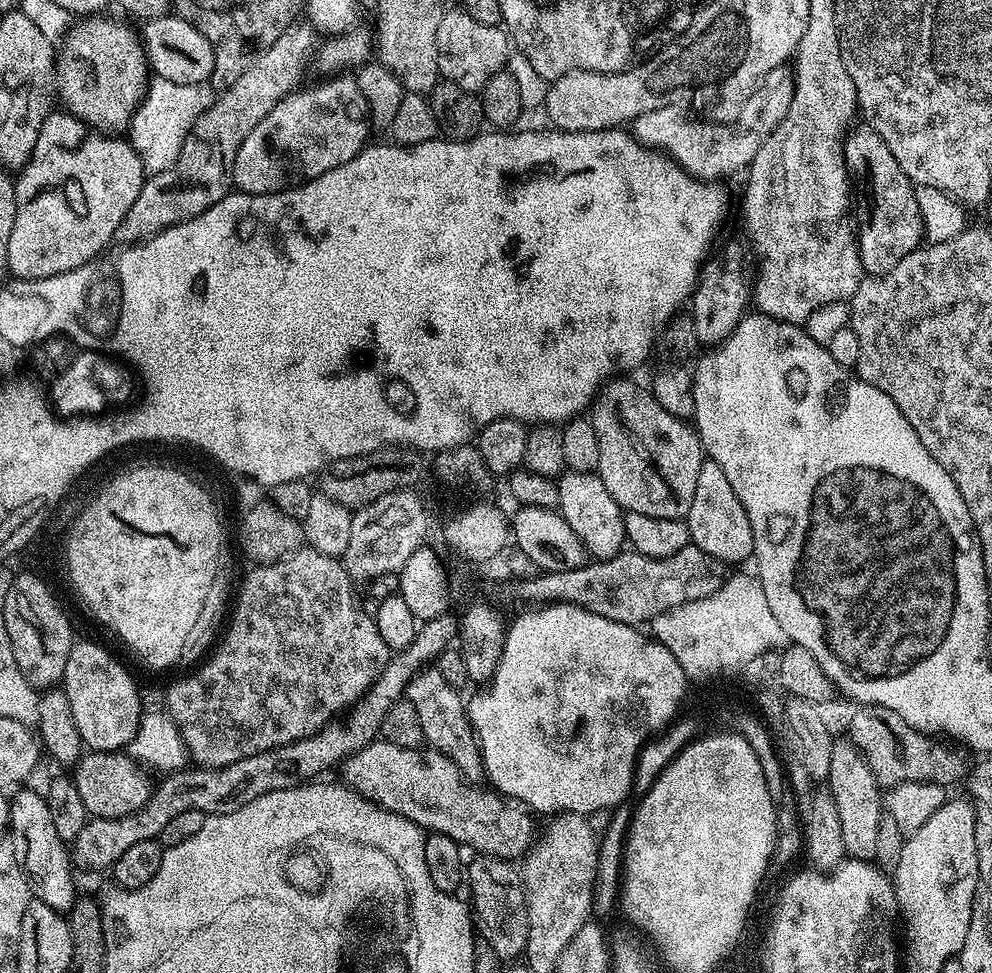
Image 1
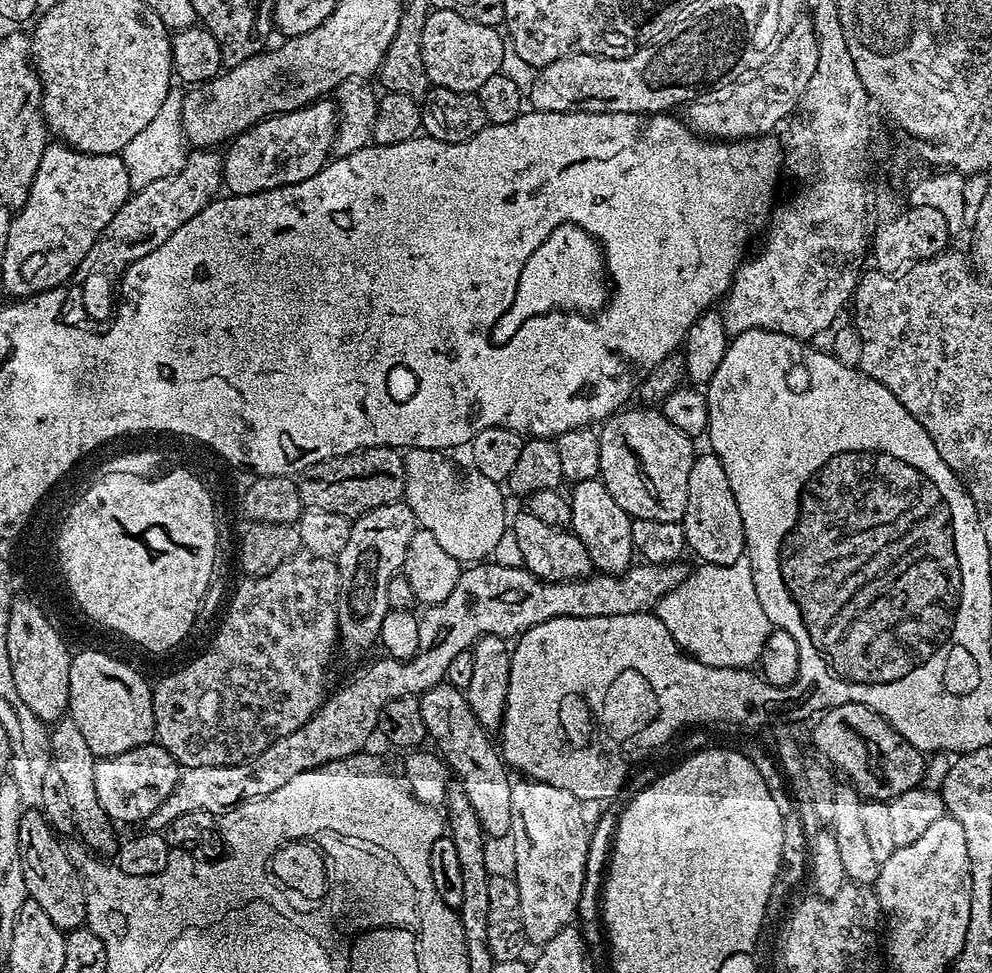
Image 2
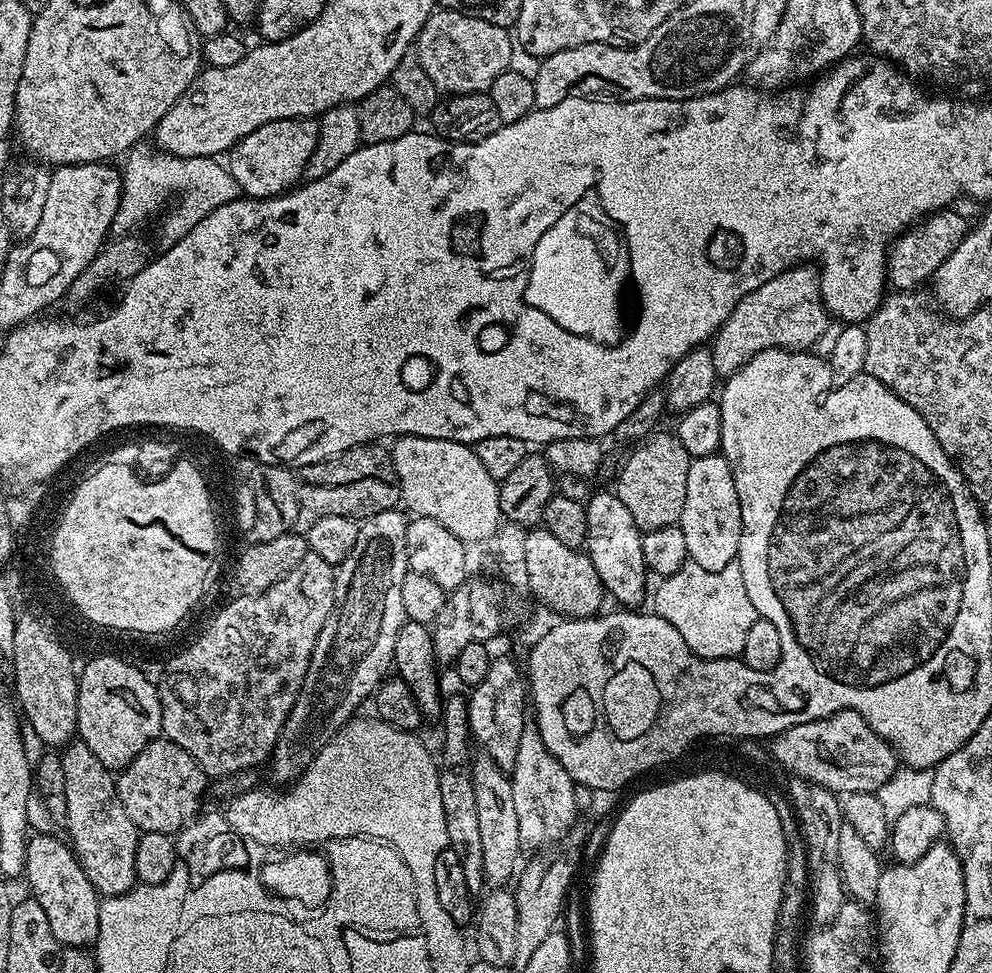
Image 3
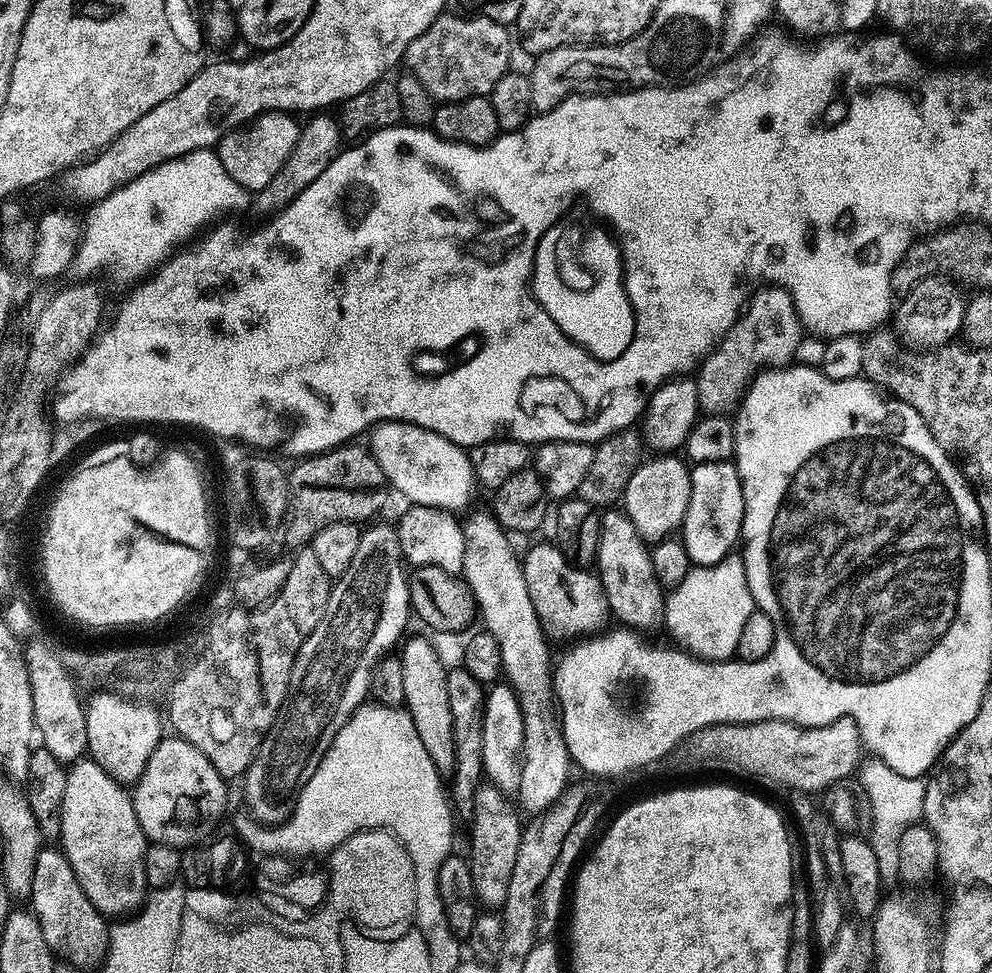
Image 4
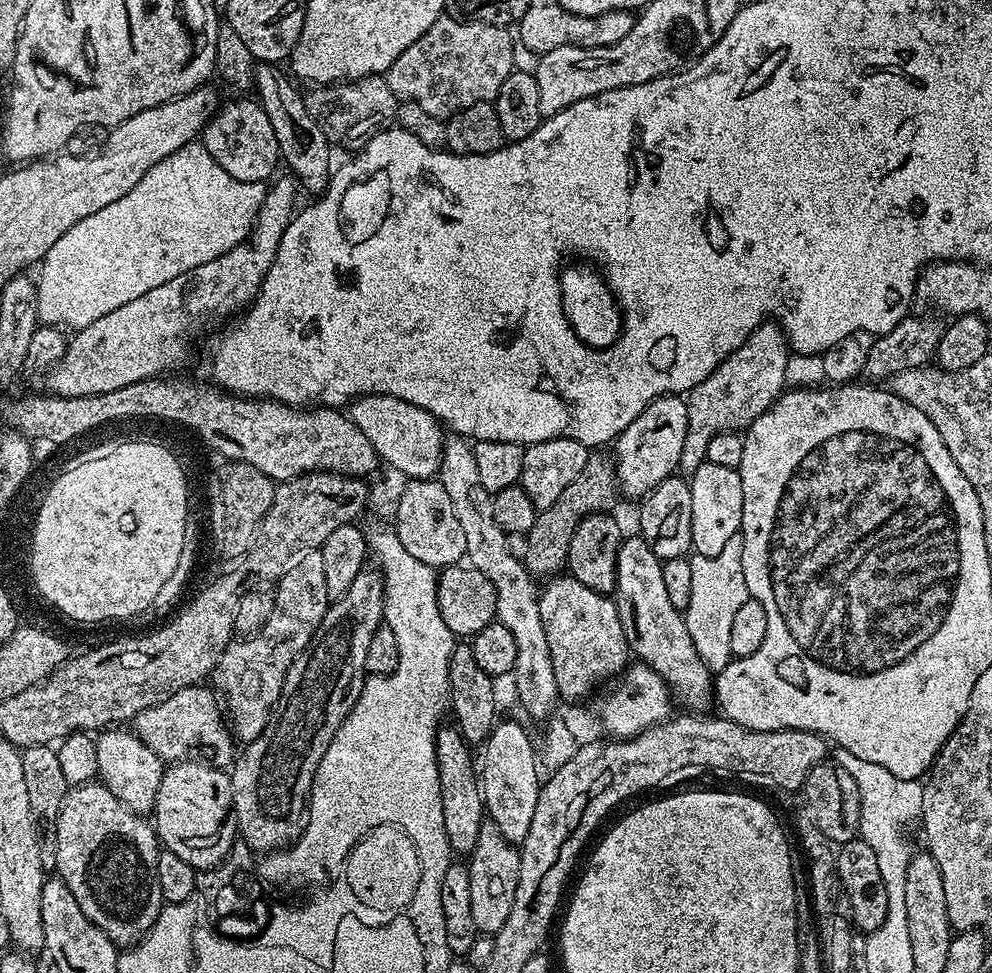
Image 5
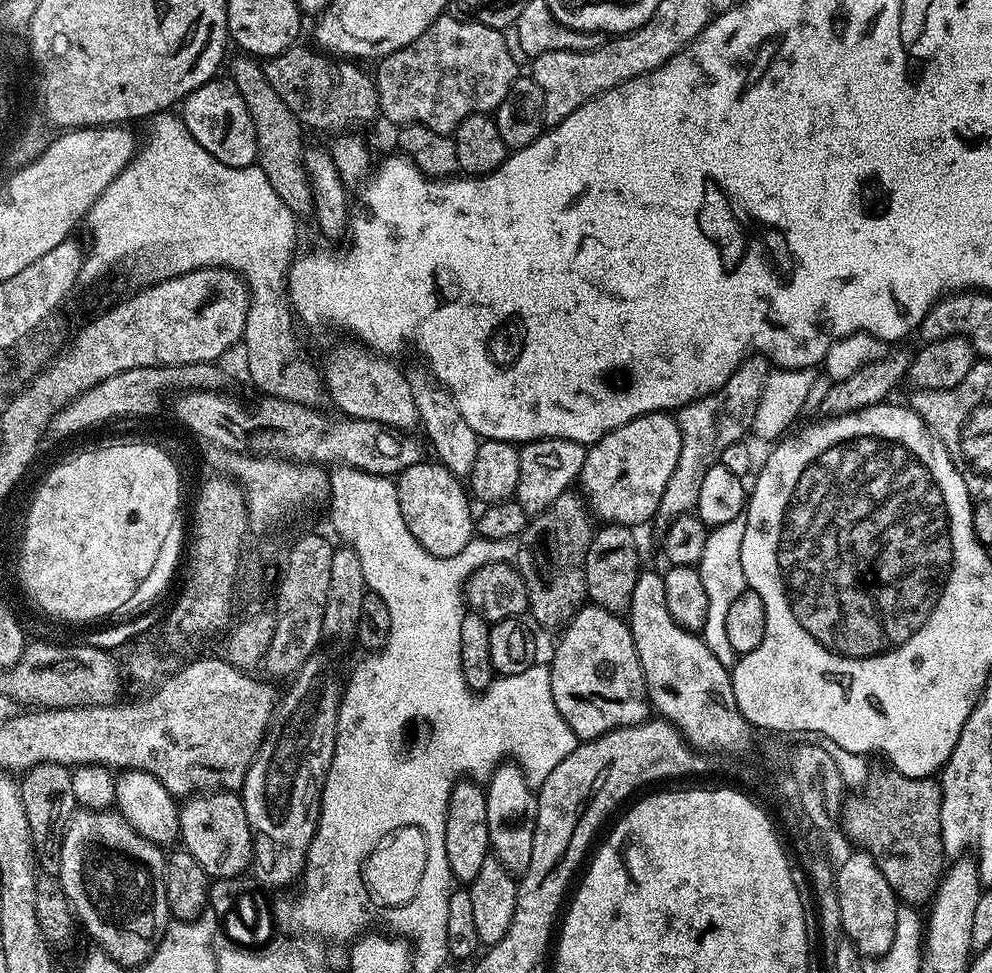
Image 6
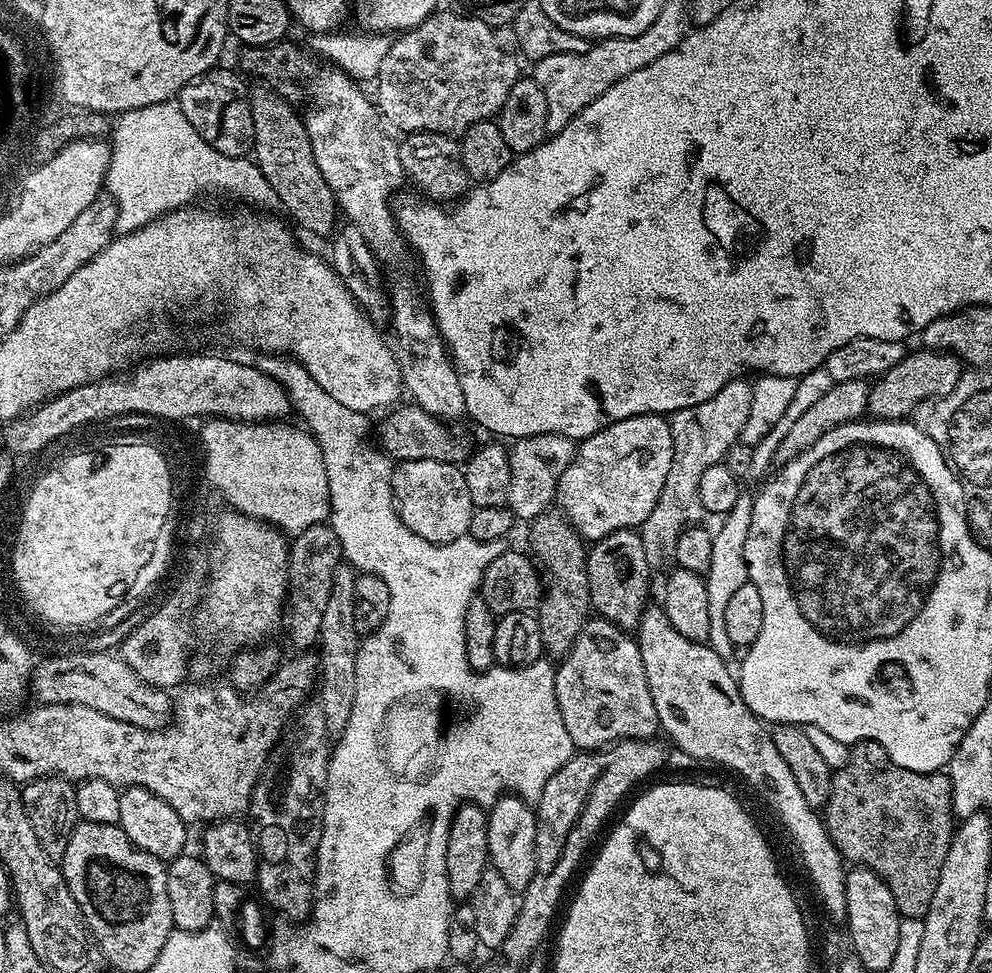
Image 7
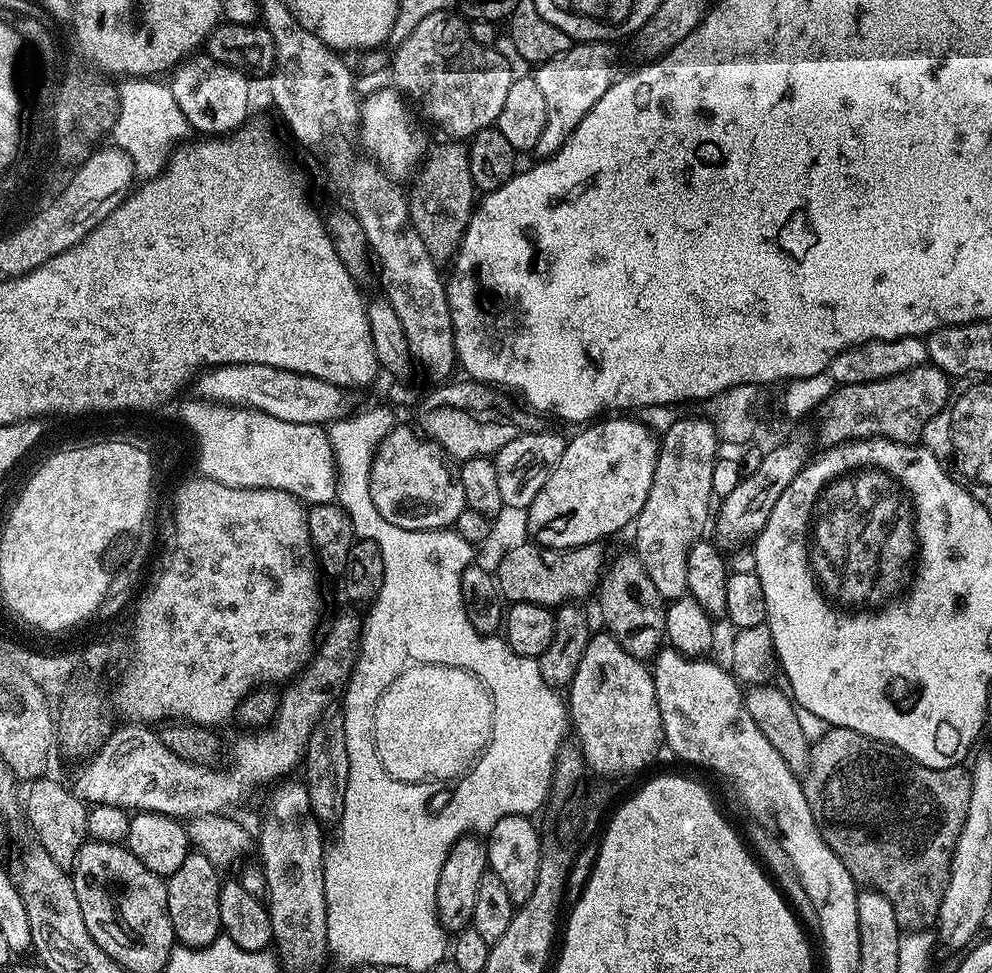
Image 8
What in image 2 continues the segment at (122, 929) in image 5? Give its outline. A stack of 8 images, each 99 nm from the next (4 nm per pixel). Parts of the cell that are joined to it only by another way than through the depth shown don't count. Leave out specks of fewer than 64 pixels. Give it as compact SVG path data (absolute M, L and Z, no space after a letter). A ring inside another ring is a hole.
M61 718L51 725L50 750L52 751L52 768L58 770L58 774L65 782L66 791L70 797L72 806L72 819L75 831L93 848L93 853L115 853L118 847L117 829L114 821L108 817L106 810L98 802L98 790L94 788L94 766L97 756L90 750L84 735L78 730L78 726L70 718Z

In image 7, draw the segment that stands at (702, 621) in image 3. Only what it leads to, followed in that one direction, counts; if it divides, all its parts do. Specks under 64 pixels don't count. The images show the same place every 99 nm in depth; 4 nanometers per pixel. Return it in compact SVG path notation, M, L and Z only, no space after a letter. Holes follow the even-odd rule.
M742 494L738 502L723 517L720 529L715 529L712 538L712 549L710 550L710 566L706 573L706 583L708 585L708 601L710 602L710 634L707 643L717 654L725 658L731 657L734 646L730 642L730 637L726 635L726 605L730 603L731 596L738 591L738 586L749 583L748 567L746 566L746 534L750 534L750 518L752 517L753 497Z

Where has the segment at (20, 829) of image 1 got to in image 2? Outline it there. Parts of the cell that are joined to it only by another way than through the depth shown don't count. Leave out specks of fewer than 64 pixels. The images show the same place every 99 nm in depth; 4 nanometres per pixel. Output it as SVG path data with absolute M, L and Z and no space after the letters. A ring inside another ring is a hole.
M26 810L18 822L18 838L20 839L20 857L22 858L22 874L26 874L26 890L42 911L67 934L86 924L86 893L84 881L77 865L72 865L68 852L63 848L61 837L55 828L48 823L44 813L39 810Z

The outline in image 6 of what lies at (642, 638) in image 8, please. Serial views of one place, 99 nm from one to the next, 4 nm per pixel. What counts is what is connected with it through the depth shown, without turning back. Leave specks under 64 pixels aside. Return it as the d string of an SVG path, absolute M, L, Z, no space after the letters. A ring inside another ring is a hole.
M605 523L592 533L592 541L586 550L584 581L586 596L591 603L617 614L627 613L630 598L634 592L634 582L640 576L642 565L636 553L633 529L625 524Z

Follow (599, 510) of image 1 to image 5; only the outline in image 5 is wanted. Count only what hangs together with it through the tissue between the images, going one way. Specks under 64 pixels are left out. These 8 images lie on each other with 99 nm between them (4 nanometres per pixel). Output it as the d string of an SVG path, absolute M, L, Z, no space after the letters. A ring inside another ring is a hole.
M638 534L620 541L614 599L618 618L622 618L629 653L662 677L673 701L684 707L681 709L696 714L707 713L711 709L708 707L714 704L714 673L702 662L698 650L694 650L681 609L676 608L666 595L662 562Z

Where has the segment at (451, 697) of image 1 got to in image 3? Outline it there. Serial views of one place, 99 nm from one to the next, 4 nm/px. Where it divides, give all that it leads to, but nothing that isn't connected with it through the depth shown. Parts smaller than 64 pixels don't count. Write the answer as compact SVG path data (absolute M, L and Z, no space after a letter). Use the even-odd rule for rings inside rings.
M486 754L473 759L474 798L478 809L478 831L482 837L482 870L485 881L492 886L504 886L517 875L521 863L522 845L518 834L518 814L514 807L512 777Z

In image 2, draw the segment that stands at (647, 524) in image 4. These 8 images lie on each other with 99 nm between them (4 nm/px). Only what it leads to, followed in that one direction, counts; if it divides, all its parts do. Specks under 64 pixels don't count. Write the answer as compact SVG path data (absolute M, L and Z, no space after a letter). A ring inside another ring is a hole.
M632 407L613 412L599 425L602 466L598 478L628 516L679 524L686 514L690 470L697 457L697 453L692 452L693 437L666 422L663 411L655 407Z

